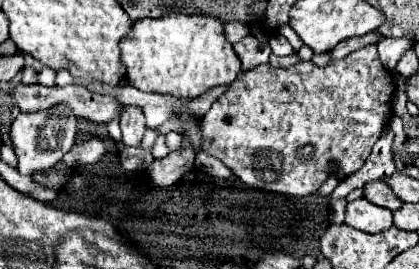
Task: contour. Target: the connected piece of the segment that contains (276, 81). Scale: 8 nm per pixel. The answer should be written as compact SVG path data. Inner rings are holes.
M366 45L340 61L330 61L326 67L308 61L276 69L264 63L242 71L202 117L202 151L206 149L212 157L220 159L250 187L284 195L310 195L330 175L352 175L364 165L392 117L392 99L392 73L378 59L376 45Z

